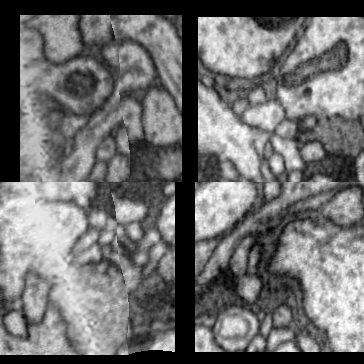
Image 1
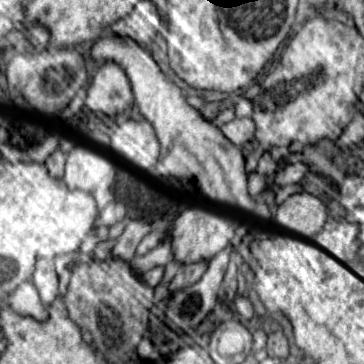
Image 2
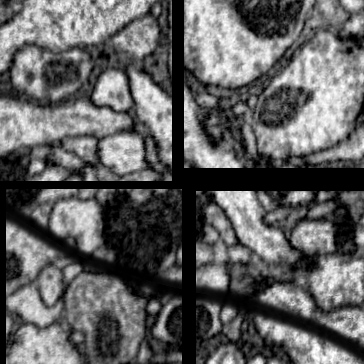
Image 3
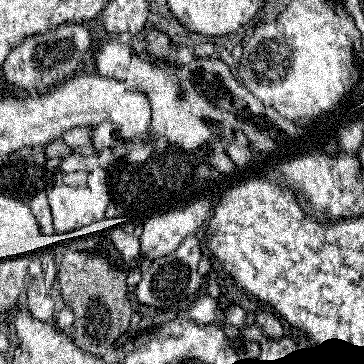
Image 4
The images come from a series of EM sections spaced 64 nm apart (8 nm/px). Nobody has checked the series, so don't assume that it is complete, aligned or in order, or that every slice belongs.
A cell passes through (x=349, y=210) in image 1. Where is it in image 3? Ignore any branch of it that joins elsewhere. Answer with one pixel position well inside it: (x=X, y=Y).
(x=336, y=280)

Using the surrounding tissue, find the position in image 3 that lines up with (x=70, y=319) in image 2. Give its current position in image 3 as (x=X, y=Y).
(x=68, y=321)

